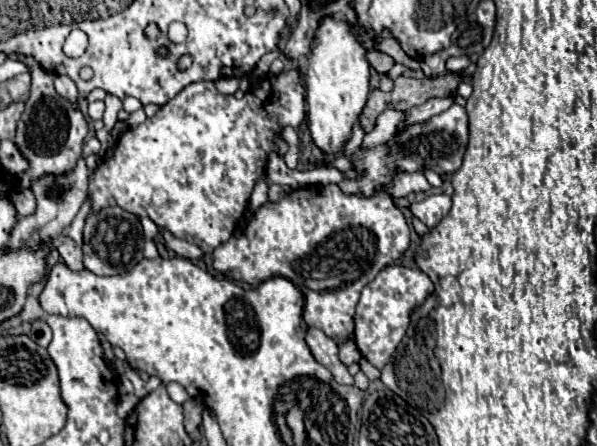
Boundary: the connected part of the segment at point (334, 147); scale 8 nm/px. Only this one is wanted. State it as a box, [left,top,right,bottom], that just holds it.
[306,17,370,153]

